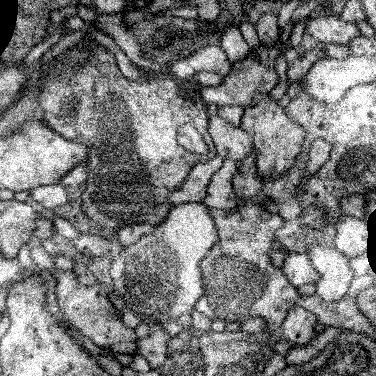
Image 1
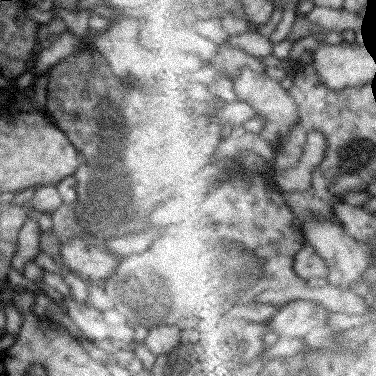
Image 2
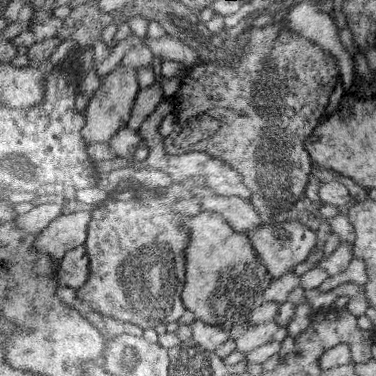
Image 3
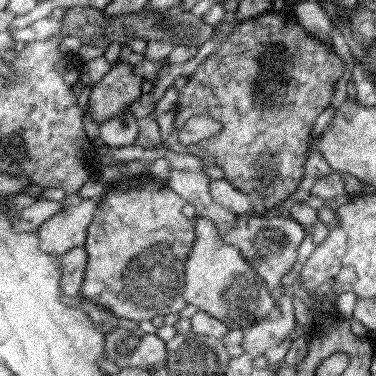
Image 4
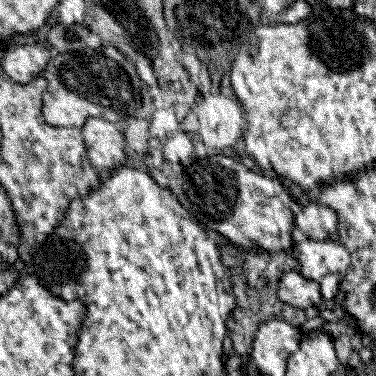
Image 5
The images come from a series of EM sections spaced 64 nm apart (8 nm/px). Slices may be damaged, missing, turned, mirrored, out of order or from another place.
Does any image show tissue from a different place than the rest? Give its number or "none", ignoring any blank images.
5

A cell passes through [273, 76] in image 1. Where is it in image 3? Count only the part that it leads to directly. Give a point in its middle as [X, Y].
[142, 56]

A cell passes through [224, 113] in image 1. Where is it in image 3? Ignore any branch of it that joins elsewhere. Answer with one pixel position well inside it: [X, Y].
[144, 103]

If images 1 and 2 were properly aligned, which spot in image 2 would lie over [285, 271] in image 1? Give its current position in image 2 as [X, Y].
[291, 261]

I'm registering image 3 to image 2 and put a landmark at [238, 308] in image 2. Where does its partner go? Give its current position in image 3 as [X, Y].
[131, 325]

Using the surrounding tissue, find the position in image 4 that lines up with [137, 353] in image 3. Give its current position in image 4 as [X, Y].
[134, 346]

